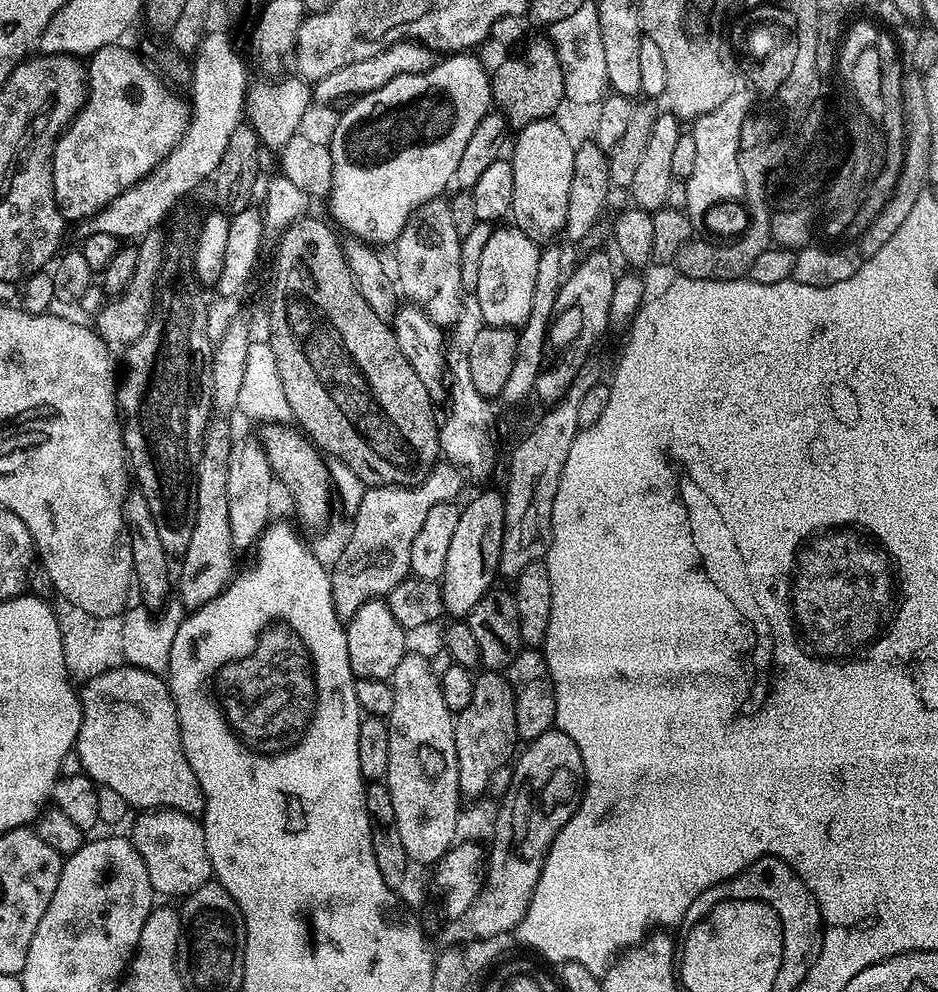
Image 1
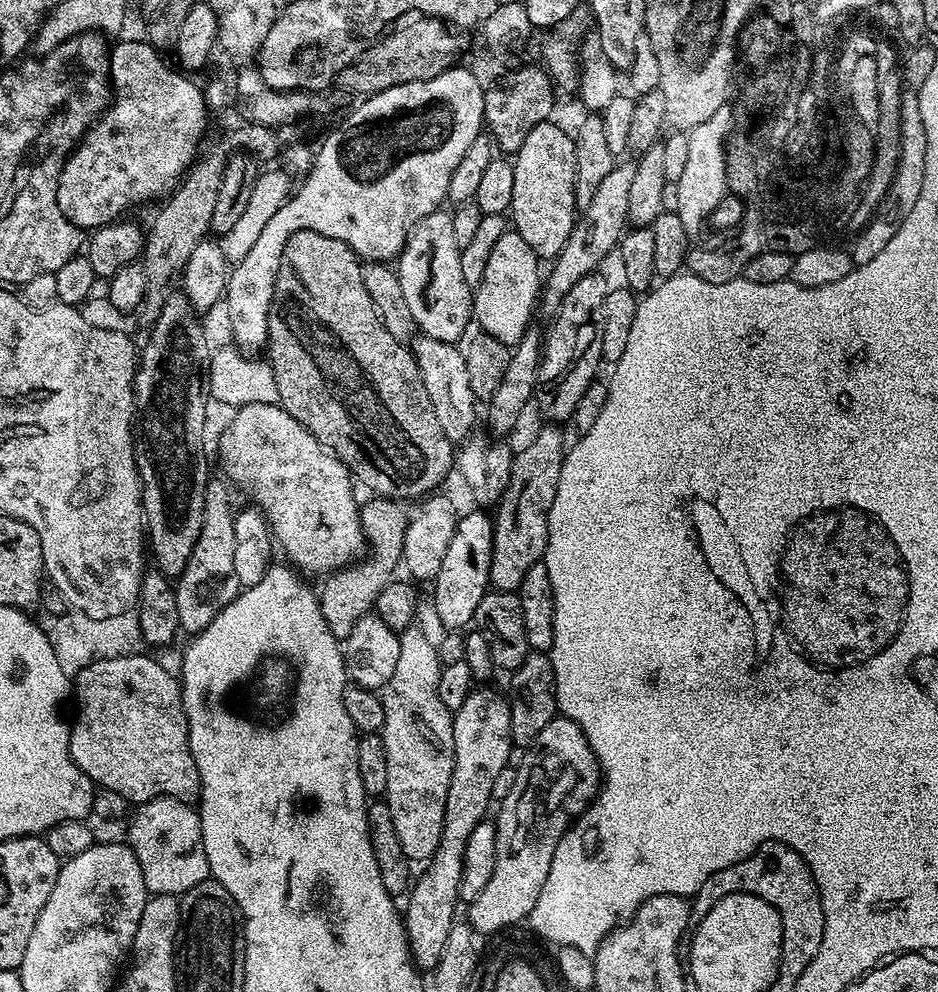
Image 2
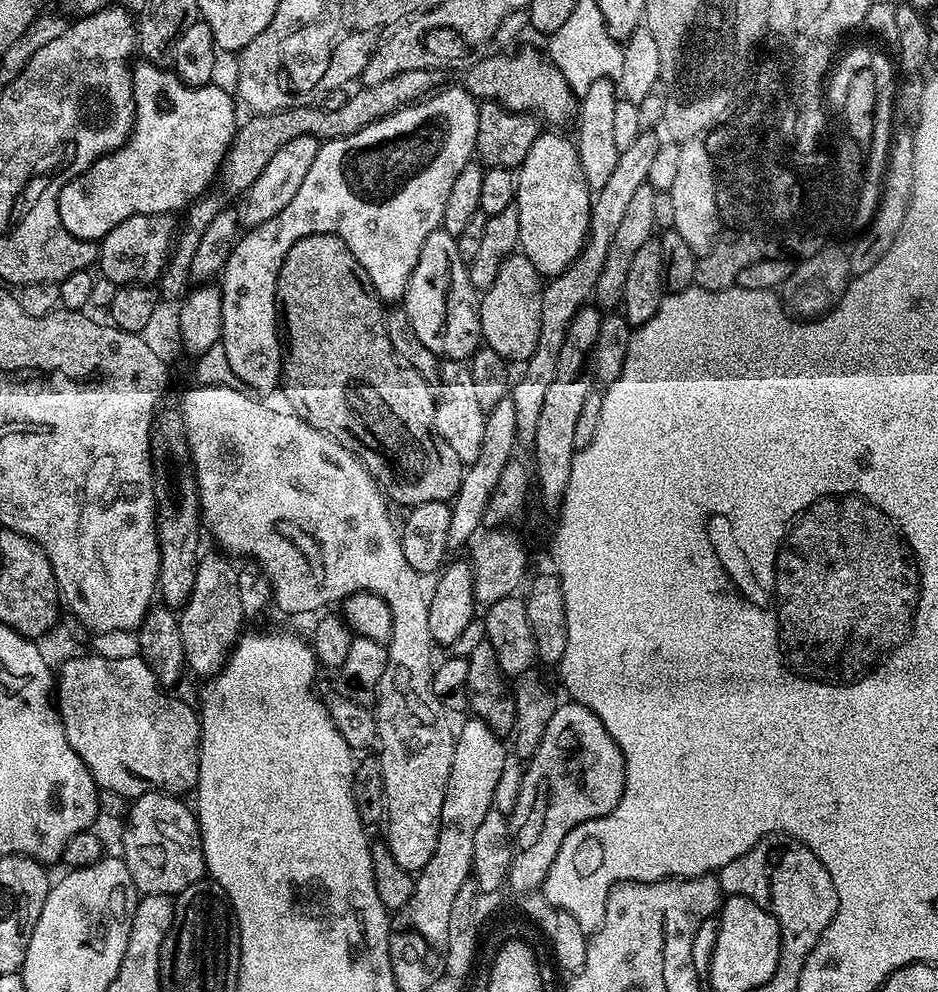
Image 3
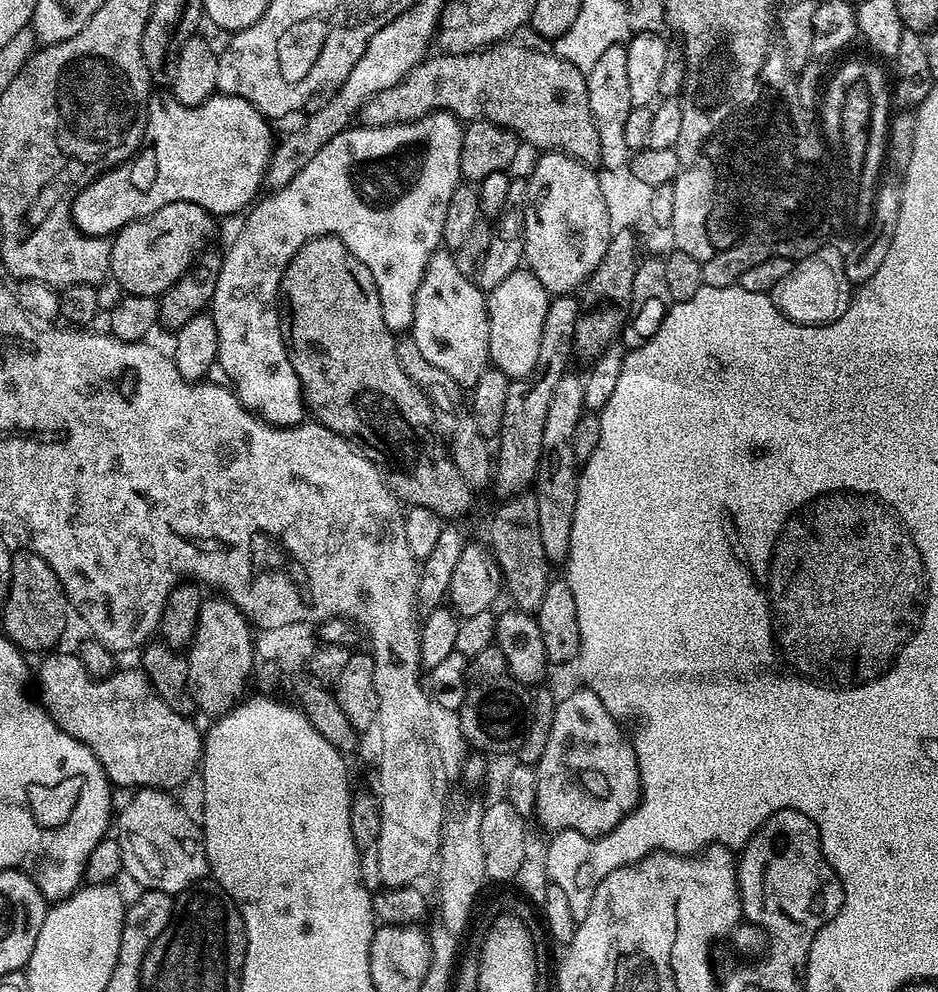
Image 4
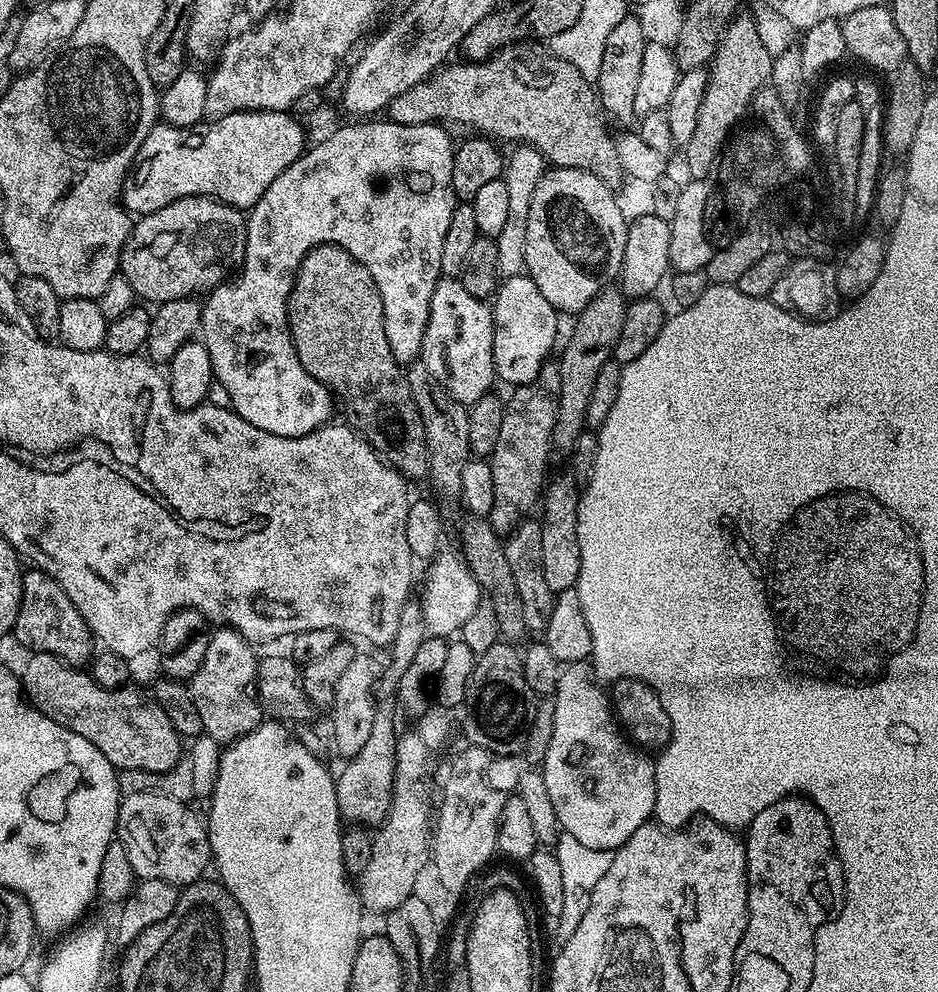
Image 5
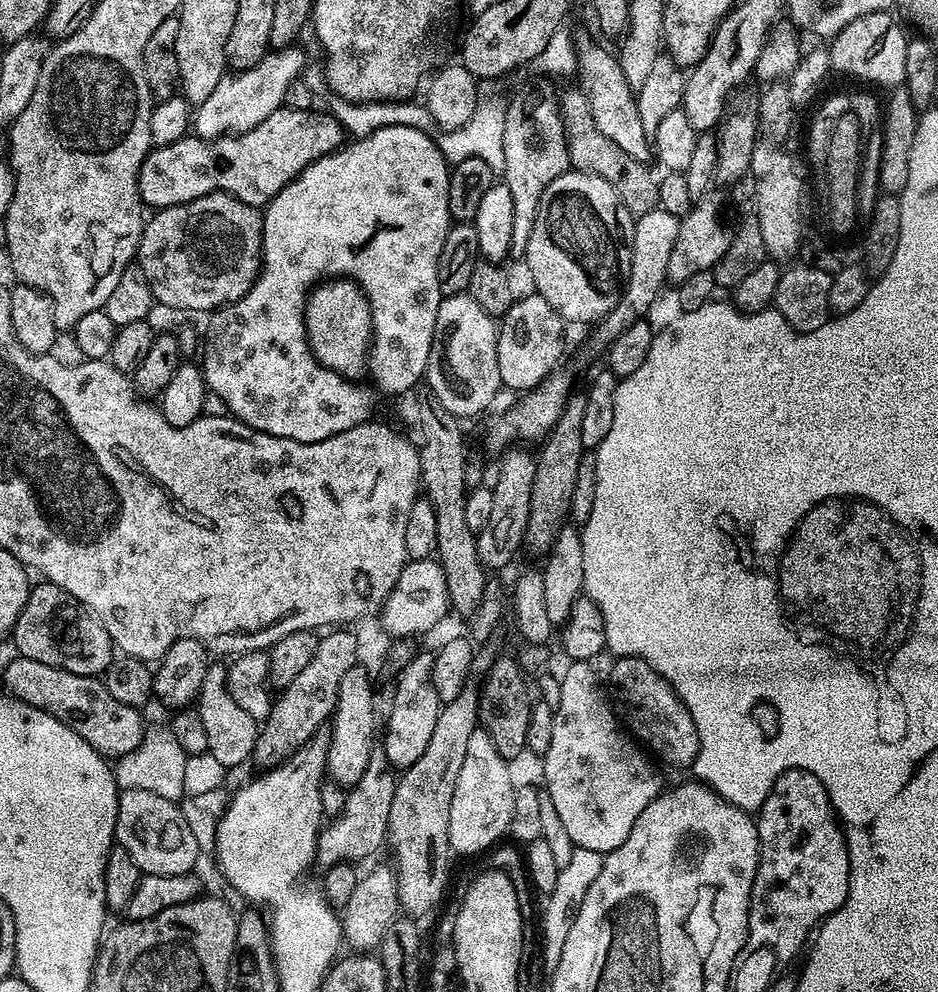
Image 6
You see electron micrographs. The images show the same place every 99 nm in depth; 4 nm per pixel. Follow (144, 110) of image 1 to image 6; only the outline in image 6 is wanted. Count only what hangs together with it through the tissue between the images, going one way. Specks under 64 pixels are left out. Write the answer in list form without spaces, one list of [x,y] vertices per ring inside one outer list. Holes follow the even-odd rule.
[[[281,106],[274,110],[274,114],[270,114],[270,118],[266,118],[266,122],[258,122],[258,126],[249,132],[222,136],[211,142],[189,134],[170,146],[153,147],[140,167],[140,198],[149,209],[159,210],[175,204],[185,204],[211,192],[229,192],[247,204],[266,206],[315,160],[329,156],[345,143],[346,132],[335,116],[319,116],[318,113],[316,110],[307,112]]]

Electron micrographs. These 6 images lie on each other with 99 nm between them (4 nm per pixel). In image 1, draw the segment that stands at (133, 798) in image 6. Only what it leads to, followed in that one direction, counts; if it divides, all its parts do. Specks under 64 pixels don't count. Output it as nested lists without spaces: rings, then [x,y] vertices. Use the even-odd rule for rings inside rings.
[[[144,810],[139,813],[136,825],[132,828],[130,839],[138,850],[144,863],[144,871],[153,893],[161,892],[164,896],[187,898],[191,892],[198,890],[213,879],[210,854],[206,850],[203,823],[197,817],[187,816],[185,812],[171,810]]]

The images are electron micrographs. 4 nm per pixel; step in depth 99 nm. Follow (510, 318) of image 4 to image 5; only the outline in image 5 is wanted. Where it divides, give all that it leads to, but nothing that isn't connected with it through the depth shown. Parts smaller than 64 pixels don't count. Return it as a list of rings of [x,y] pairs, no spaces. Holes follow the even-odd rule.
[[[527,274],[522,276],[509,276],[497,287],[494,299],[491,301],[492,325],[494,326],[494,370],[496,380],[505,380],[508,386],[534,382],[538,378],[538,370],[542,370],[544,364],[549,363],[552,347],[556,344],[556,319],[558,313],[550,302],[546,302],[546,297],[542,295],[542,290],[534,286],[534,282]]]

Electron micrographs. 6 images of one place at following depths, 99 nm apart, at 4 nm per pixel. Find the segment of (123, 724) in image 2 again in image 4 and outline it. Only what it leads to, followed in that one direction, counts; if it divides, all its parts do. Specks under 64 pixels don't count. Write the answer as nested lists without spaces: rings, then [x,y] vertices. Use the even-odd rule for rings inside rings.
[[[52,650],[43,657],[44,660],[40,664],[40,669],[35,669],[34,684],[40,687],[40,696],[38,702],[50,714],[50,718],[60,727],[63,732],[70,734],[70,738],[74,738],[78,742],[85,744],[87,748],[94,754],[94,758],[98,758],[98,762],[102,766],[102,770],[108,775],[108,783],[117,788],[132,788],[139,790],[141,788],[158,788],[161,790],[176,790],[179,784],[184,784],[192,775],[197,775],[198,769],[202,764],[202,753],[204,750],[204,741],[202,732],[196,729],[195,719],[178,714],[174,710],[170,710],[170,706],[166,706],[166,702],[162,702],[162,698],[154,690],[152,681],[144,675],[143,671],[137,670],[135,667],[128,666],[123,670],[117,670],[111,676],[103,676],[102,679],[96,680],[86,670],[86,666],[82,666],[79,655],[75,651],[60,652],[61,650]]]

